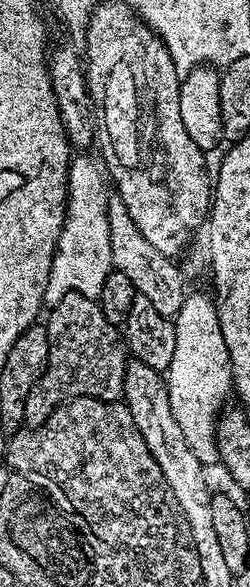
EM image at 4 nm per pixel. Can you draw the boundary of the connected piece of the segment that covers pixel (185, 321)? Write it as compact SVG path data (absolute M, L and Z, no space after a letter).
M203 293L186 294L179 313L174 316L175 354L165 372L172 416L179 422L184 439L201 464L217 465L220 460L217 443L217 421L227 395L232 392L233 369L223 339L216 302Z

